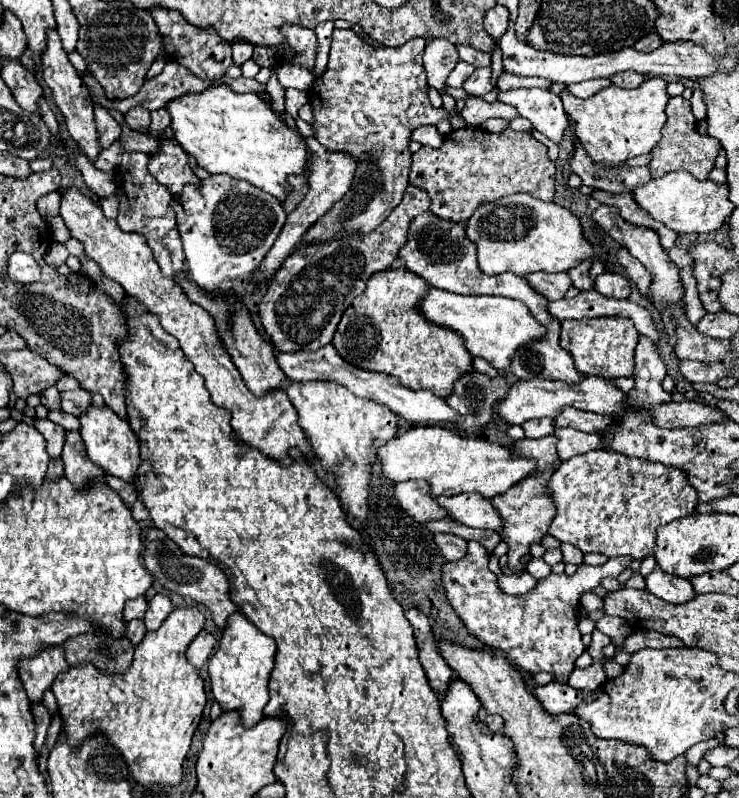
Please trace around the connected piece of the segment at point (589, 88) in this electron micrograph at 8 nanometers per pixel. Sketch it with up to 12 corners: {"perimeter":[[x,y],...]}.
{"perimeter":[[585,80],[569,86],[569,92],[579,98],[611,86],[609,80]]}

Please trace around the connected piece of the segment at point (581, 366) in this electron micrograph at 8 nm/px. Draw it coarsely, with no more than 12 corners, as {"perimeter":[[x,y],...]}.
{"perimeter":[[627,318],[561,322],[575,368],[633,374],[639,332]]}

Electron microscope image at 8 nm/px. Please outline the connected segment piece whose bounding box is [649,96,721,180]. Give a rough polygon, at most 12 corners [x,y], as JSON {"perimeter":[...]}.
{"perimeter":[[673,96],[651,178],[685,170],[707,180],[721,150],[701,136],[691,102]]}

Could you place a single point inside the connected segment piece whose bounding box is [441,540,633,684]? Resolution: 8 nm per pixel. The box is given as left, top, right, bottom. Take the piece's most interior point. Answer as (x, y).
(537, 631)

